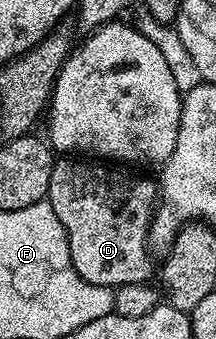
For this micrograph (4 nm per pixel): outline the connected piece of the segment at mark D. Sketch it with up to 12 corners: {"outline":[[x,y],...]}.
{"outline":[[59,158],[45,198],[76,273],[113,289],[156,271],[160,187]]}

